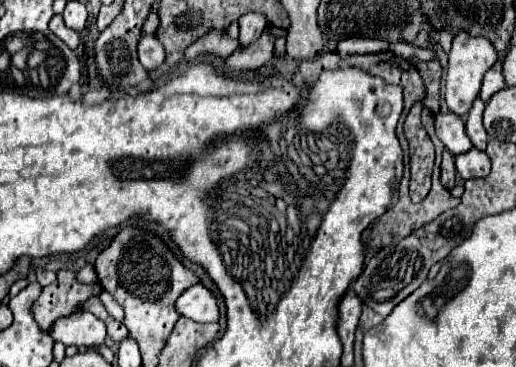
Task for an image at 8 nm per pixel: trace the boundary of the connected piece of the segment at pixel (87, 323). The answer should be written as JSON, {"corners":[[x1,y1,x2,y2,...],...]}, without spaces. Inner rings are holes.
{"corners":[[77,310,71,316,55,320,51,338,65,346,99,346,105,340,105,324,91,312]]}

